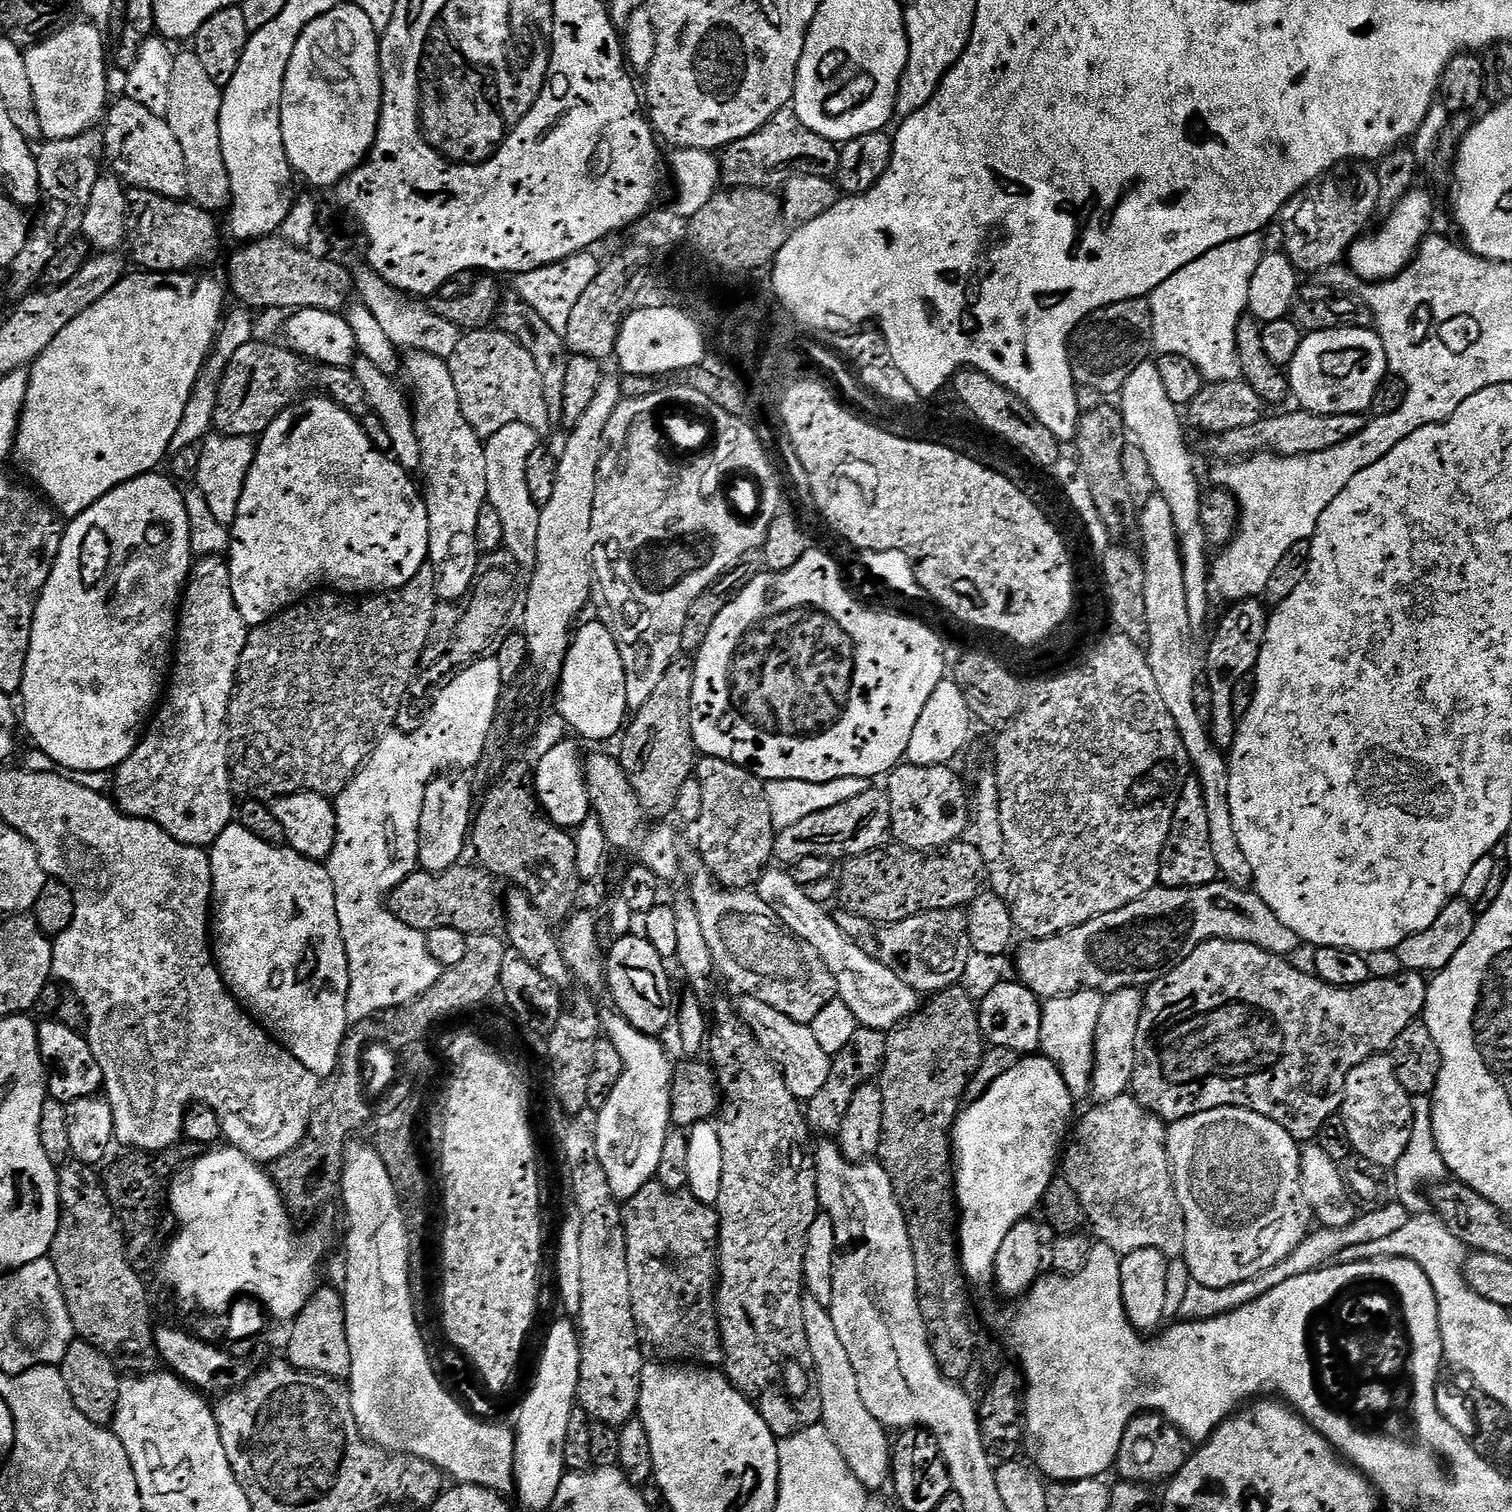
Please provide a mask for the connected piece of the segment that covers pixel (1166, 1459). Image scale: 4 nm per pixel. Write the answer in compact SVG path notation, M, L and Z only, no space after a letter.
M1141 1412L1126 1426L1122 1434L1122 1446L1118 1446L1115 1471L1120 1471L1119 1479L1129 1484L1163 1485L1182 1470L1190 1455L1189 1441L1184 1439L1165 1416L1157 1412Z

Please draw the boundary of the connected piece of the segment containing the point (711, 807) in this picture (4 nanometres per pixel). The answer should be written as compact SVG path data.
M706 755L699 757L694 779L702 786L702 818L694 825L699 863L711 872L720 887L747 889L769 867L778 831L770 818L765 781L734 762Z

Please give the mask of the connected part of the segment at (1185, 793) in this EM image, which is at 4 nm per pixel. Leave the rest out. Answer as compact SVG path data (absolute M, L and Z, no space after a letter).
M1194 778L1185 779L1182 794L1176 803L1170 834L1160 859L1160 884L1166 888L1197 888L1217 883L1220 871L1214 862L1214 850L1210 850L1210 821L1206 815L1206 798L1202 798L1202 786Z

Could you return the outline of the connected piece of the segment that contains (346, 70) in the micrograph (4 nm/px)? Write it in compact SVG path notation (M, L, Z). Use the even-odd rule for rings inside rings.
M342 2L334 10L314 18L314 22L302 30L294 46L294 54L290 54L282 90L282 142L293 173L297 177L305 176L316 188L328 188L331 184L339 185L349 173L363 164L372 143L376 141L383 93L380 36L359 6L355 2Z

